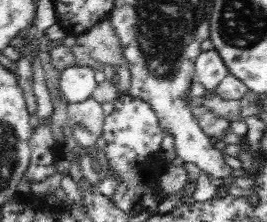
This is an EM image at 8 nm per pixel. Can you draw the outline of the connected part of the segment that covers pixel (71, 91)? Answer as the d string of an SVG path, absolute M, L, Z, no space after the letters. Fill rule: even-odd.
M72 65L60 72L59 90L68 104L83 103L96 90L95 70L89 66Z

